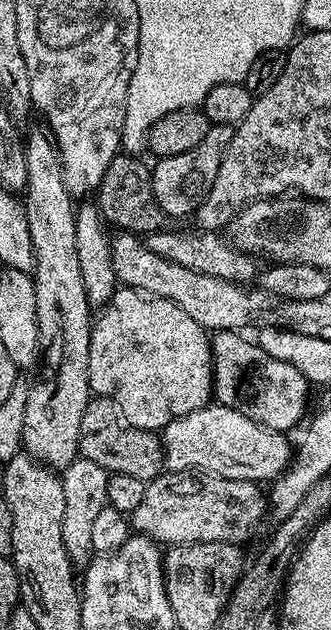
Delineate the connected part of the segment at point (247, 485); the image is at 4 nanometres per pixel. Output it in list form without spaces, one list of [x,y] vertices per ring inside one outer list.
[[[165,471],[146,484],[143,500],[131,514],[131,525],[138,534],[151,537],[165,547],[191,543],[242,543],[241,541],[248,539],[253,525],[259,524],[264,517],[267,517],[267,497],[256,481],[214,477],[212,473],[200,471]]]

